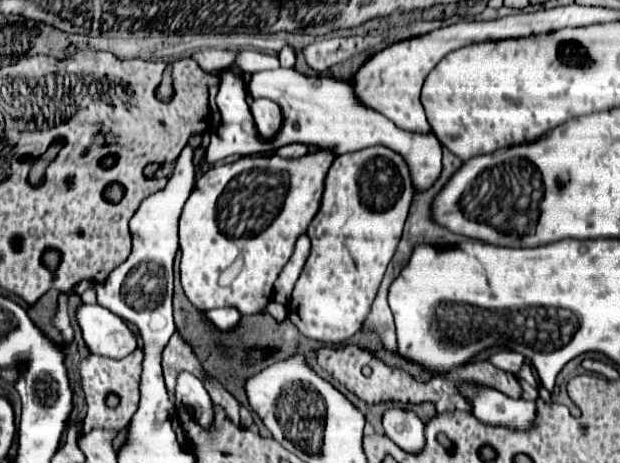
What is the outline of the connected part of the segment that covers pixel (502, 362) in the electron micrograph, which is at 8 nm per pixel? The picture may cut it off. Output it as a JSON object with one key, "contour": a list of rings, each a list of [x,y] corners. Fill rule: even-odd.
{"contour":[[[500,350],[500,352],[492,354],[488,358],[488,362],[494,364],[496,368],[500,368],[500,370],[506,370],[506,372],[516,374],[520,370],[522,362],[524,362],[524,356],[518,354],[518,352],[512,352],[512,350]]]}

